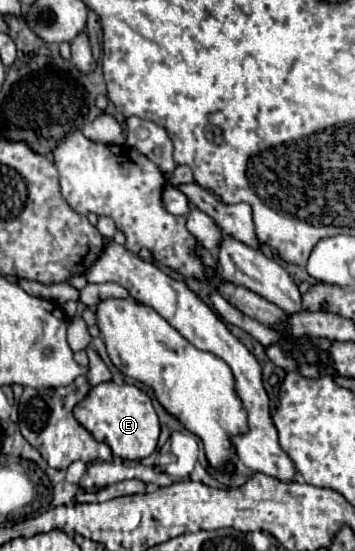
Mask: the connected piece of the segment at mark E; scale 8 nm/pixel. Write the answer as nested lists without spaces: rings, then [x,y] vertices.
[[[104,382],[90,388],[88,396],[74,408],[74,416],[98,442],[108,444],[112,448],[112,454],[118,458],[142,460],[148,458],[158,446],[158,414],[154,412],[148,394],[132,384],[118,386],[114,382]]]

